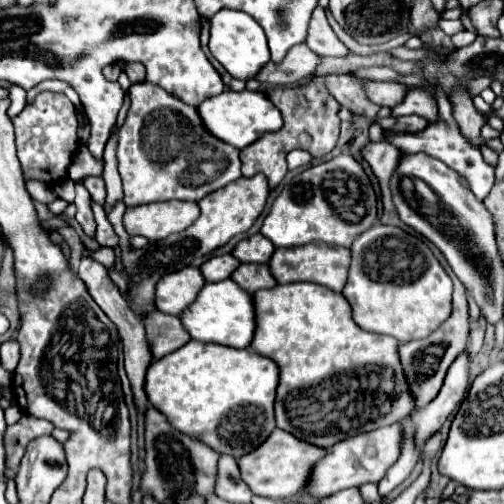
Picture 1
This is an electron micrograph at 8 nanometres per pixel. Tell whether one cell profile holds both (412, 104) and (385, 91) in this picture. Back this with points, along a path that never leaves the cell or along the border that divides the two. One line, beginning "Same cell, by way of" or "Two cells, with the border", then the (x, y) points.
Two cells, with the border (391, 109), (394, 106), (396, 106), (396, 104), (402, 102), (407, 93), (407, 89)

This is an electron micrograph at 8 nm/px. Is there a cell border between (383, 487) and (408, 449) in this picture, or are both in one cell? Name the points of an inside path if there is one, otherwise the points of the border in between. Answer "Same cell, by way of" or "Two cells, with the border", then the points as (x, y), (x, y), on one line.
Same cell, by way of (389, 486)

